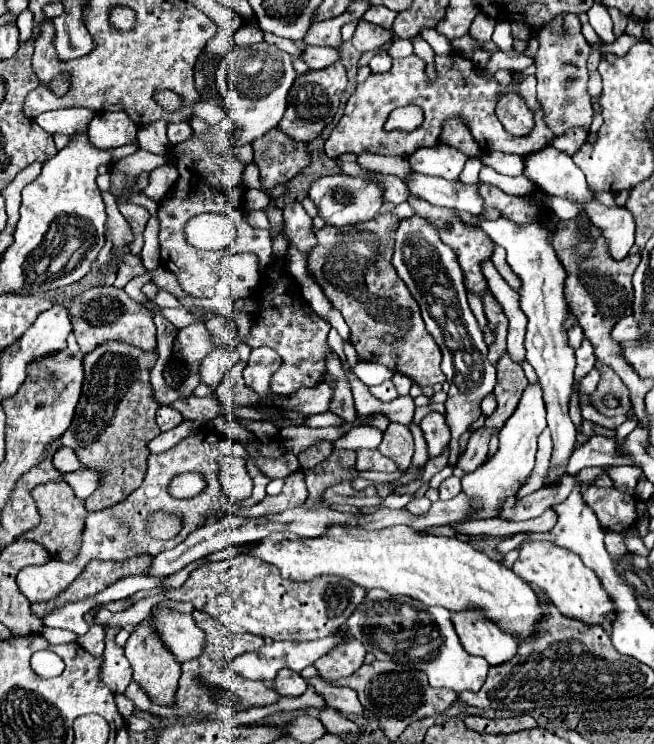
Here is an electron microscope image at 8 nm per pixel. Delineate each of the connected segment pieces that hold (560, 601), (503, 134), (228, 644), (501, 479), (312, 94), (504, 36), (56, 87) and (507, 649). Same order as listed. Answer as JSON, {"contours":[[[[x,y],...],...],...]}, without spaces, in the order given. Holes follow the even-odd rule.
{"contours":[[[[527,542],[519,550],[519,558],[513,564],[513,572],[519,574],[533,588],[543,590],[563,616],[579,620],[585,626],[603,626],[607,632],[611,630],[611,620],[617,608],[609,592],[603,590],[597,574],[587,568],[577,554],[571,554],[569,550],[563,550],[553,542]]],[[[415,54],[407,56],[407,58],[401,58],[401,60],[393,60],[393,66],[387,74],[371,74],[365,82],[361,82],[357,86],[357,90],[353,92],[353,96],[349,98],[347,106],[345,106],[345,114],[343,118],[339,120],[339,124],[333,128],[331,136],[327,138],[325,142],[325,154],[329,158],[337,158],[345,152],[351,152],[351,154],[363,154],[363,152],[373,152],[373,154],[383,154],[383,156],[411,156],[415,150],[419,148],[429,148],[429,146],[435,146],[439,142],[439,132],[441,132],[441,122],[445,118],[463,118],[467,120],[469,128],[471,128],[471,134],[473,138],[479,142],[481,148],[485,150],[501,150],[501,152],[511,152],[511,154],[531,154],[531,152],[539,152],[543,150],[547,144],[553,142],[553,134],[551,130],[547,130],[547,126],[543,126],[543,122],[539,122],[539,102],[535,102],[535,76],[529,76],[525,78],[523,82],[511,82],[507,90],[511,90],[511,86],[519,86],[519,92],[523,94],[523,98],[527,98],[527,106],[531,106],[531,110],[535,110],[535,128],[529,136],[525,138],[511,138],[511,134],[501,126],[501,122],[497,120],[495,116],[495,104],[497,104],[497,88],[499,84],[495,80],[487,80],[485,76],[481,76],[481,70],[465,60],[461,54],[453,54],[453,56],[437,56],[435,58],[435,70],[437,70],[437,78],[431,82],[425,74],[425,62],[421,58],[417,58]],[[409,104],[415,104],[423,110],[425,118],[421,122],[421,126],[417,126],[415,130],[411,132],[399,132],[399,130],[393,130],[393,132],[385,132],[383,130],[383,124],[387,122],[389,114],[399,108],[399,106],[409,106]]],[[[193,610],[195,624],[205,632],[205,646],[203,652],[181,664],[181,678],[179,678],[179,690],[177,690],[177,716],[179,718],[191,718],[191,720],[221,720],[221,718],[233,718],[235,714],[255,708],[255,706],[267,706],[279,700],[279,696],[267,688],[263,682],[253,682],[239,676],[235,670],[231,670],[231,662],[243,654],[253,652],[263,644],[263,638],[241,632],[231,634],[231,630],[223,622],[215,622],[209,614],[203,614],[199,610]]],[[[529,384],[523,392],[523,398],[517,406],[517,410],[511,414],[511,418],[503,424],[499,432],[499,448],[495,456],[491,456],[479,470],[465,474],[461,478],[463,492],[467,498],[473,498],[475,504],[469,510],[469,516],[465,520],[479,520],[479,518],[495,518],[503,510],[503,502],[519,492],[523,486],[523,480],[531,474],[535,464],[535,452],[537,452],[537,436],[545,430],[545,402],[543,392],[539,384]]],[[[337,62],[335,66],[329,66],[327,70],[317,70],[317,72],[297,76],[295,86],[291,86],[289,106],[287,106],[283,120],[279,122],[279,128],[283,128],[297,142],[299,140],[313,142],[333,122],[333,118],[339,110],[345,86],[347,86],[347,72],[341,66],[341,62]]],[[[499,22],[499,24],[495,26],[493,32],[493,42],[501,48],[501,52],[515,54],[515,52],[513,52],[513,36],[511,36],[511,26],[505,26],[503,22]]],[[[59,74],[57,78],[51,80],[50,87],[57,96],[63,96],[63,94],[67,94],[67,92],[69,92],[69,88],[71,88],[69,74]]],[[[467,610],[467,614],[453,614],[453,626],[461,646],[471,656],[485,658],[491,666],[509,662],[517,654],[517,642],[499,634],[491,622],[483,622],[483,614]]]]}

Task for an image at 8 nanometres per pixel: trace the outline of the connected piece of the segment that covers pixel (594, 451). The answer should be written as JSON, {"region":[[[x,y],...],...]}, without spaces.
{"region":[[[593,436],[585,446],[579,446],[569,458],[567,472],[577,474],[587,466],[637,466],[629,456],[621,454],[621,442]]]}

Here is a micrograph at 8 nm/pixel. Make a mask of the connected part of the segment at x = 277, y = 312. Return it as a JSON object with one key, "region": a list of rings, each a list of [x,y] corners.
{"region":[[[275,258],[263,270],[259,286],[251,296],[257,300],[257,312],[251,332],[243,338],[243,342],[251,348],[269,346],[283,360],[283,366],[273,374],[271,392],[275,396],[291,396],[299,388],[315,388],[319,382],[323,382],[323,374],[327,370],[327,354],[331,352],[331,348],[327,346],[327,332],[331,324],[315,312],[307,310],[307,304],[299,296],[299,290],[287,272],[285,258]]]}

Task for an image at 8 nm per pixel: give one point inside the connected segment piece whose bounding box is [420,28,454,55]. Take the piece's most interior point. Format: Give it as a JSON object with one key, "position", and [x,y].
{"position":[440,44]}

